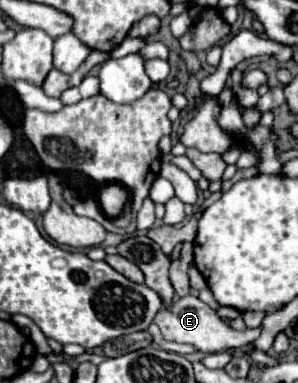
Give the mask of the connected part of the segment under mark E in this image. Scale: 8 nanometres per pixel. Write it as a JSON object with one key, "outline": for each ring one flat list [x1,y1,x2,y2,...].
{"outline":[[190,294,184,298,178,298,176,302,172,302,170,306,162,308,156,318,154,324,160,328,162,336,166,340,174,340,174,342,186,342,196,346,200,352,204,354,214,354,214,352,224,352,230,348,244,348,248,344,252,344,262,328,246,328,246,330,234,330,224,318,220,318,216,314,216,310,212,310,208,304,204,304,198,296]]}

